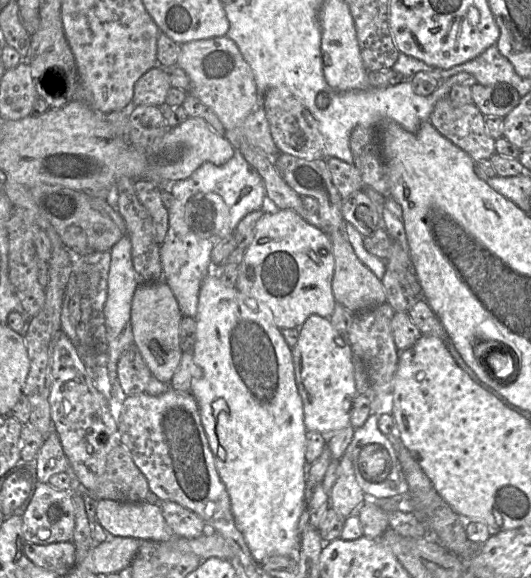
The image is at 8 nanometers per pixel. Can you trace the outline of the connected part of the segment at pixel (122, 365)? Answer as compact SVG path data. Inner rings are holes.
M132 343L122 352L117 363L117 380L124 395L145 392L151 375L139 349Z

